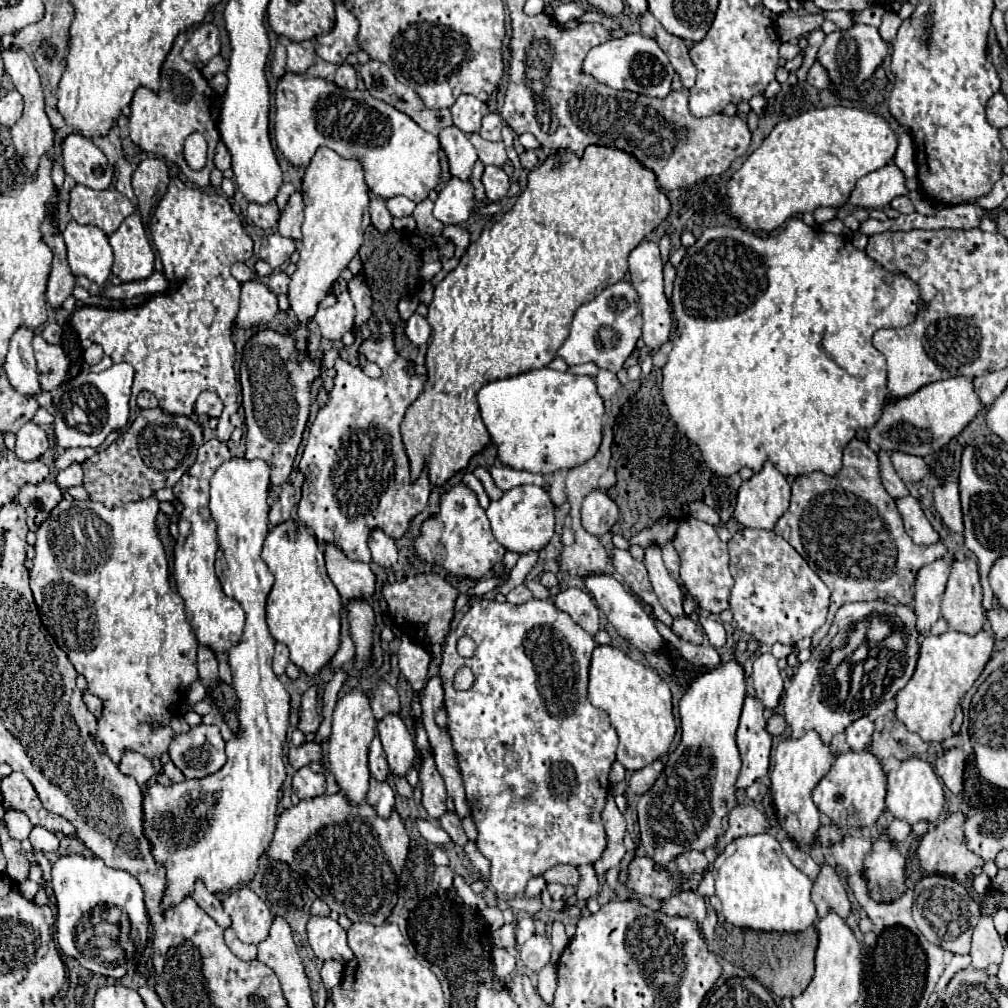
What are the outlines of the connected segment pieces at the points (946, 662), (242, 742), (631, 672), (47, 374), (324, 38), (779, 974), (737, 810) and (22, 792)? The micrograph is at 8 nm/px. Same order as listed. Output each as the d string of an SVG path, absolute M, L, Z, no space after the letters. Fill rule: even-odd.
M947 631L943 635L929 635L921 641L919 663L911 681L897 693L897 719L907 721L907 729L919 733L925 741L943 741L951 737L951 721L963 695L971 689L975 679L985 669L993 653L993 635L979 631L977 635L965 635Z
M231 457L225 461L211 479L211 503L209 511L213 521L217 523L219 547L225 553L227 561L227 579L223 583L223 591L227 597L235 599L245 615L245 631L243 639L237 647L229 651L229 665L233 673L233 689L239 697L239 737L227 743L227 763L213 775L203 779L187 779L183 783L171 783L169 787L149 781L143 789L143 833L151 843L151 853L157 863L161 863L167 871L167 889L161 901L161 913L181 903L185 897L193 895L193 887L197 881L203 881L211 893L231 893L237 887L249 885L259 869L259 857L269 849L273 839L275 823L277 823L277 805L279 791L285 781L285 763L283 763L283 743L289 727L289 693L283 683L271 669L273 645L267 623L265 623L265 603L273 587L273 575L267 571L265 561L261 559L261 547L269 533L269 467L263 459L245 459Z
M597 645L591 655L587 697L591 705L607 711L611 725L619 735L617 761L625 769L643 769L669 751L675 735L671 691L655 669L633 661L613 645Z
M41 335L33 337L33 349L35 349L35 359L37 359L37 373L39 373L41 389L43 391L57 389L69 371L69 359L65 351L59 345L45 343Z
M335 3L335 15L335 27L329 33L323 33L315 39L315 53L323 61L343 65L347 55L359 53L359 21L345 9L343 3Z
M727 921L719 923L711 941L711 947L717 957L727 963L733 963L745 969L751 977L761 981L777 997L797 997L801 995L809 981L813 979L813 957L817 947L817 929L809 927L807 931L795 933L765 933L755 929L741 929L729 925Z
M741 803L729 811L727 823L729 827L717 837L715 845L717 853L723 853L723 847L727 847L727 843L731 843L737 837L767 833L771 829L771 823L763 811L759 811L755 805L741 805Z
M11 773L9 777L3 777L1 795L7 807L15 811L23 811L35 827L45 827L49 831L61 831L65 835L75 835L75 827L67 819L43 809L33 785L23 773Z

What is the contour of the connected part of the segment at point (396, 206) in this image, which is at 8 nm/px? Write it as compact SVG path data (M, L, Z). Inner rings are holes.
M397 195L397 197L387 199L387 209L391 211L391 215L393 215L393 217L407 217L407 215L411 215L411 213L413 213L415 203L413 203L411 199L407 199L407 197Z

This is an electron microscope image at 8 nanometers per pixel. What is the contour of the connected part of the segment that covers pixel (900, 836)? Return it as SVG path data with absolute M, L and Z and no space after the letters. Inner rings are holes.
M893 819L893 823L889 825L889 835L895 843L901 843L909 837L911 833L911 825L907 821L901 821L901 819Z

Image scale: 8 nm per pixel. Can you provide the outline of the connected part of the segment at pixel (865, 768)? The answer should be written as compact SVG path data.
M849 751L837 755L829 773L817 783L813 789L813 803L843 831L873 827L879 815L885 811L885 785L887 779L883 765L873 753Z

